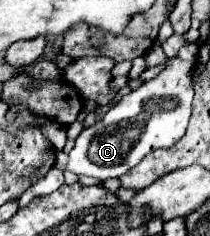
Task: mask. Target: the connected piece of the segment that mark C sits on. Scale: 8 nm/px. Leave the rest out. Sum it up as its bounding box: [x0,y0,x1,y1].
[55,59,193,181]

